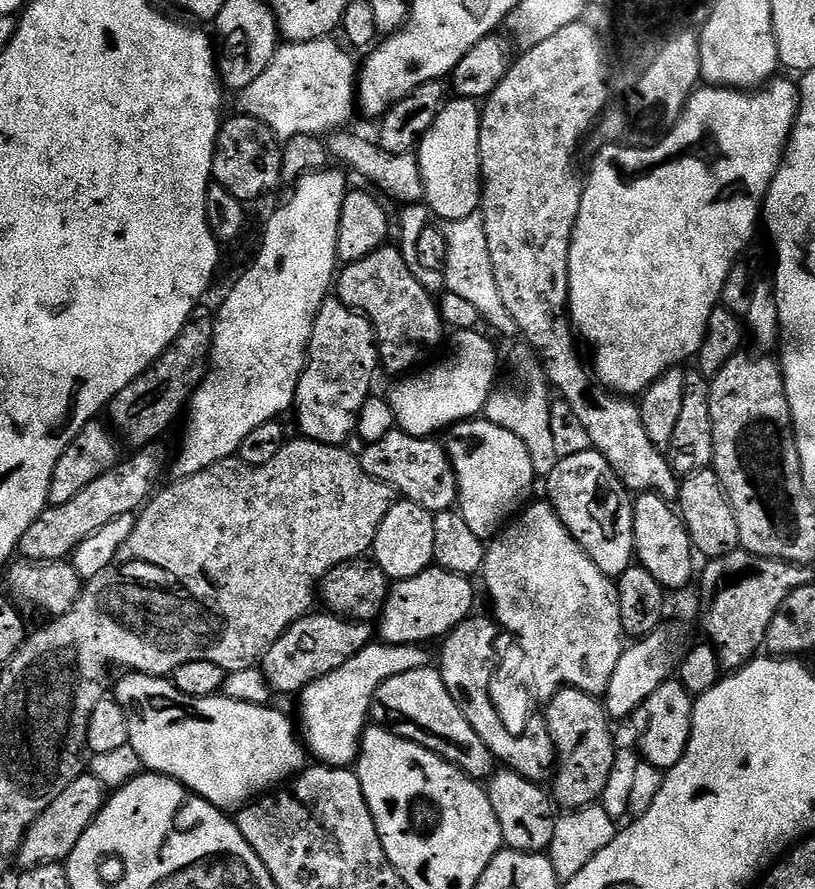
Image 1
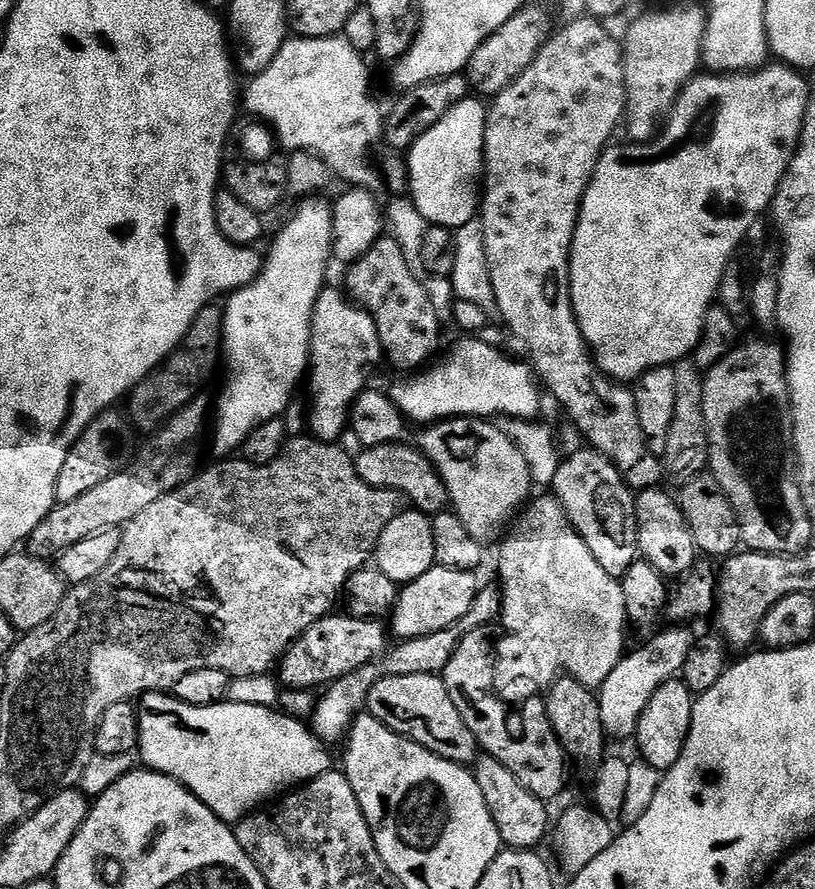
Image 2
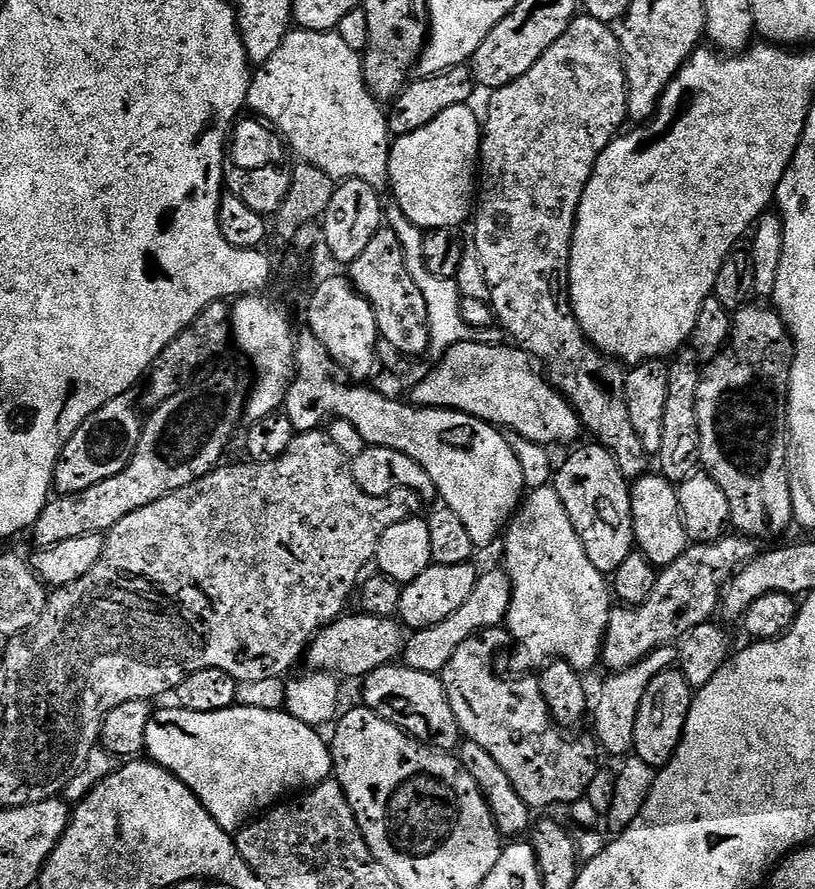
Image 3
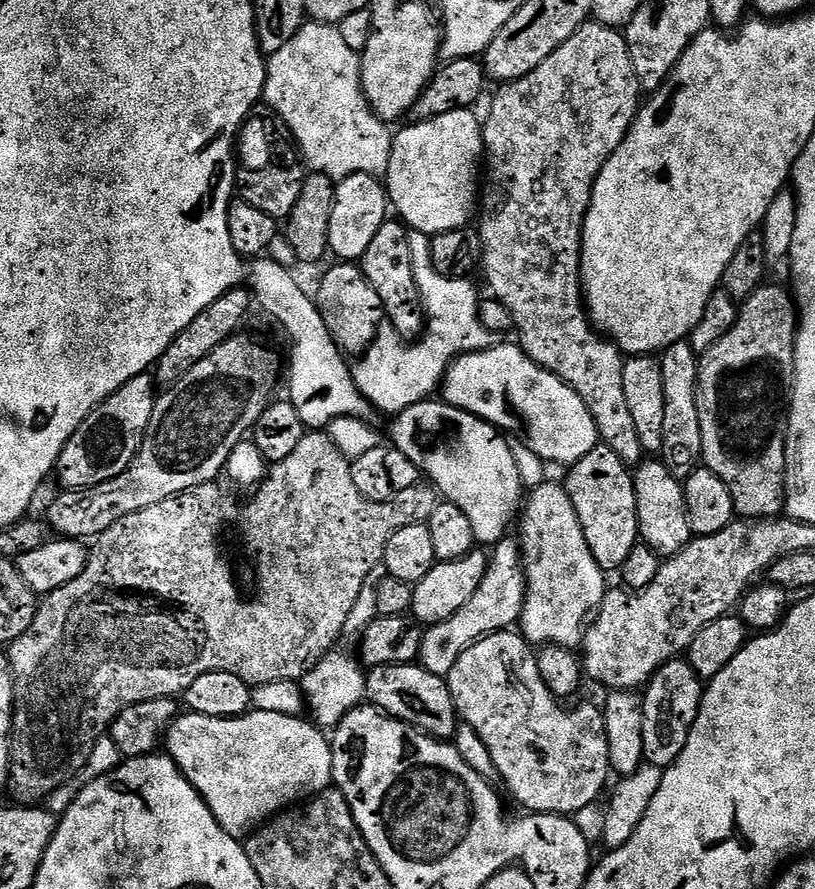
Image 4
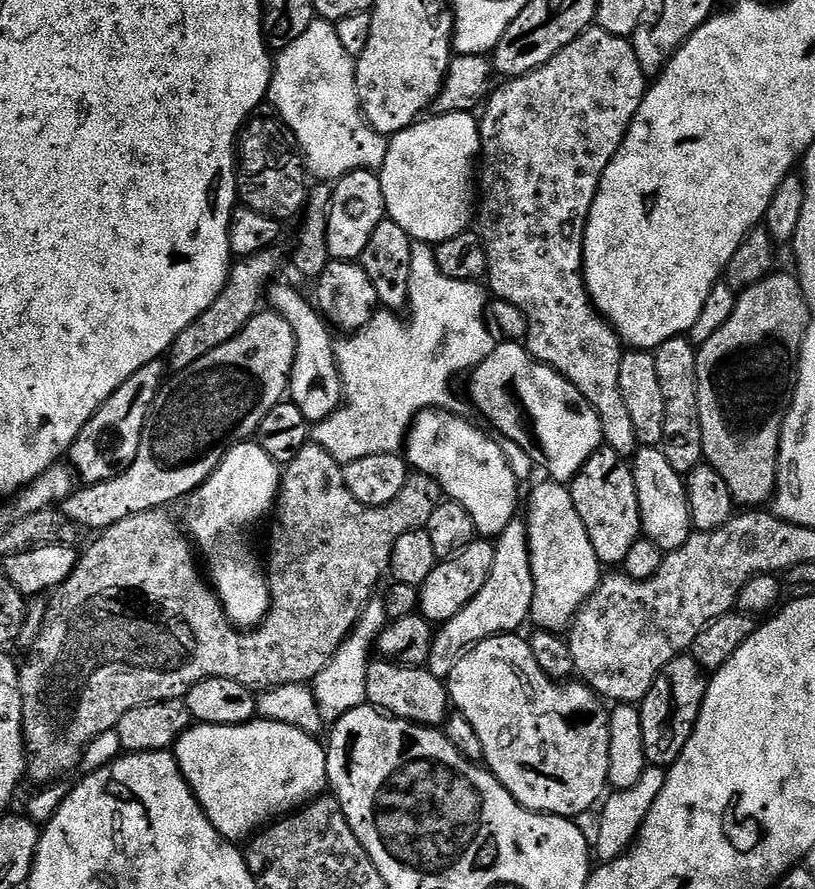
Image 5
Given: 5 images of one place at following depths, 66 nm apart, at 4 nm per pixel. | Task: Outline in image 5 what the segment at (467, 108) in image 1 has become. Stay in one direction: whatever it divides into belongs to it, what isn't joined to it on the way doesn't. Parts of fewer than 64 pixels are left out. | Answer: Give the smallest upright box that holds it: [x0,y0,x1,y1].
[378,112,481,245]

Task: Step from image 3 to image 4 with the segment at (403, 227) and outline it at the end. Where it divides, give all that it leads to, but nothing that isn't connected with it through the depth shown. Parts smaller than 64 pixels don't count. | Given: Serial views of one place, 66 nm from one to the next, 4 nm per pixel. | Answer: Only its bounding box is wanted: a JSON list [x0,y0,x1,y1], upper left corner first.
[354,231,494,414]

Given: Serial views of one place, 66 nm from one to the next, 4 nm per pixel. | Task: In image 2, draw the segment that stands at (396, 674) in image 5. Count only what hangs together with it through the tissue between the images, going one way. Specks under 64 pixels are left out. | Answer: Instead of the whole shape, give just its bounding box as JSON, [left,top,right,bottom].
[366,674,478,765]

